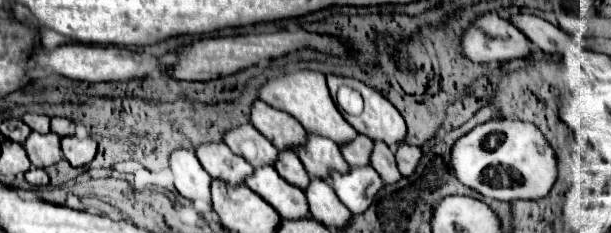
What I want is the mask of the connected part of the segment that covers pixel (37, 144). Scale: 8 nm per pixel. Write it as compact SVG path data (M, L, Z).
M30 132L28 140L24 142L24 150L36 168L46 168L62 160L60 152L60 136L54 132L40 134L40 132Z

